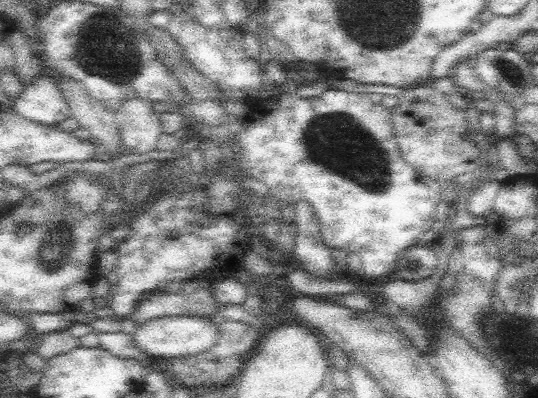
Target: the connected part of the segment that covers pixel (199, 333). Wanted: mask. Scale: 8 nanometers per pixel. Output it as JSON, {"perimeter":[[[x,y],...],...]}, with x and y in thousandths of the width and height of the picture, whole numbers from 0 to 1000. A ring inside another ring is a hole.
{"perimeter":[[[305,791],[257,817],[243,839],[245,854],[260,879],[290,899],[331,899],[361,894],[401,867],[409,847],[407,814],[398,814],[387,796],[364,791],[316,794]]]}

